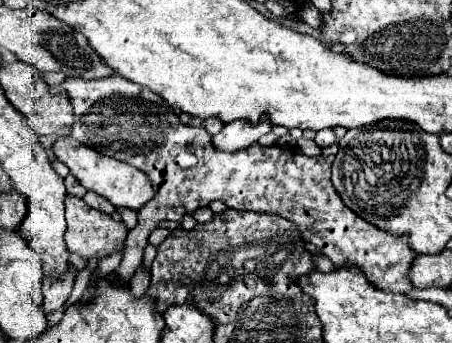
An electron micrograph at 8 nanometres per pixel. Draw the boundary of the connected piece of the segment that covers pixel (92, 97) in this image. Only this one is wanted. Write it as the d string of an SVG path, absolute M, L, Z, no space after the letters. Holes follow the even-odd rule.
M118 75L106 77L106 79L94 79L94 81L66 77L60 85L50 87L50 91L52 91L52 95L66 93L72 107L74 107L74 125L72 125L70 137L74 137L76 141L80 141L88 147L94 147L96 151L100 151L104 155L110 155L118 161L130 163L132 167L144 171L148 175L148 179L152 181L152 187L156 189L154 199L150 203L146 203L146 207L140 209L136 229L132 229L128 233L122 263L115 270L121 284L128 284L136 269L140 267L140 263L142 263L140 255L144 253L146 237L150 235L152 229L156 229L158 221L168 219L168 221L180 223L186 213L192 215L196 209L208 207L212 201L222 201L222 203L226 203L228 209L274 213L284 219L290 219L298 227L302 239L316 245L338 269L354 265L356 269L360 269L366 275L368 283L372 283L376 289L396 291L396 293L408 293L414 289L412 283L408 281L408 267L410 267L412 259L416 257L416 253L408 247L408 237L406 235L396 237L396 235L376 229L374 225L360 219L356 213L352 213L342 203L342 199L336 195L336 191L330 183L330 165L332 165L334 157L326 157L326 155L308 157L308 155L280 149L274 145L262 147L258 143L254 143L252 147L248 147L244 151L236 151L236 153L216 151L210 143L212 137L202 127L188 127L188 125L182 125L176 121L172 125L168 125L168 109L170 107L156 93L152 93L136 83L128 83L128 79L120 79ZM182 153L194 155L194 165L182 167L178 163L178 157Z

